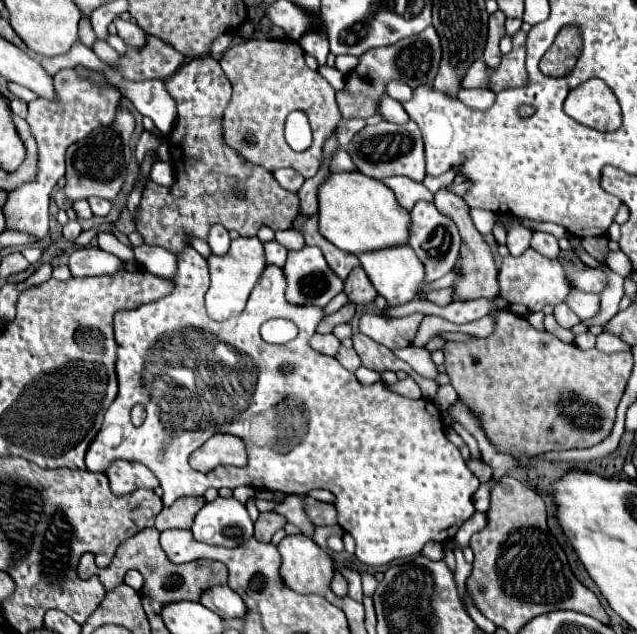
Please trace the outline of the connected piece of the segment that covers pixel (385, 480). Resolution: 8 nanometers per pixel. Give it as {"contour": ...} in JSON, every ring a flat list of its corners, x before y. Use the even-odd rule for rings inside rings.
{"contour":[[186,247,178,255,178,273,172,281,176,283,176,289,168,297,140,305,132,311,120,311,114,317,118,343,118,397,108,407,104,425,86,451,86,467,90,471,104,473,108,465,118,459,142,463,158,477,164,491,164,507,170,507,180,497,202,497,208,487,234,489,238,485,250,485,254,489,282,491,288,495,328,489,336,495,334,505,338,509,338,523,356,541,358,561,374,567,416,555,430,539,442,543,456,535,460,525,474,513,472,495,480,481,462,461,460,449,446,437,440,411,434,409,428,399,408,399,388,391,382,381,364,387,358,383,354,373,346,371,334,357,316,353,308,345,308,339,316,333,324,309,318,305,292,305,286,299,288,283,282,267,268,265,252,289,242,315,226,321,212,321,206,313,204,295,208,291,210,275,208,263,198,251],[274,317,294,321,300,329,298,337,286,345,266,343,260,337,260,325],[178,329,196,329,204,333,188,333,188,337,180,337,182,333,174,333],[208,333,236,349,236,367,228,367,222,359,216,359,216,341,208,337],[154,337,160,337,156,345,152,345],[196,337,204,339,204,345,196,345],[284,363,294,367,288,375,280,373],[288,399,292,399,294,407,294,425,280,425,280,401],[134,405,144,405,146,409,142,427,134,427,130,421],[214,433,238,435,246,443,248,465,238,468,219,466,207,473,192,469,188,465,190,453]]}

